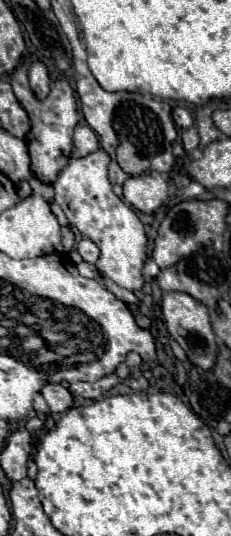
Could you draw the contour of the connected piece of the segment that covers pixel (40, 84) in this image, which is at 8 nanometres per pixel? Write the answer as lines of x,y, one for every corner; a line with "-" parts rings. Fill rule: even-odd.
34,62
28,70
28,80
30,80
30,88
36,94
38,100
44,100
50,92
50,78
48,78
48,70
42,62

